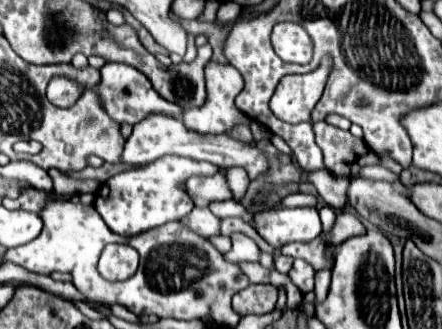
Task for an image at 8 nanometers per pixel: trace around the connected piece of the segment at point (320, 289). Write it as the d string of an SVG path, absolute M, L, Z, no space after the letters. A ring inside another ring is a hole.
M317 271L315 273L315 303L321 303L329 291L329 281L331 281L331 271Z

